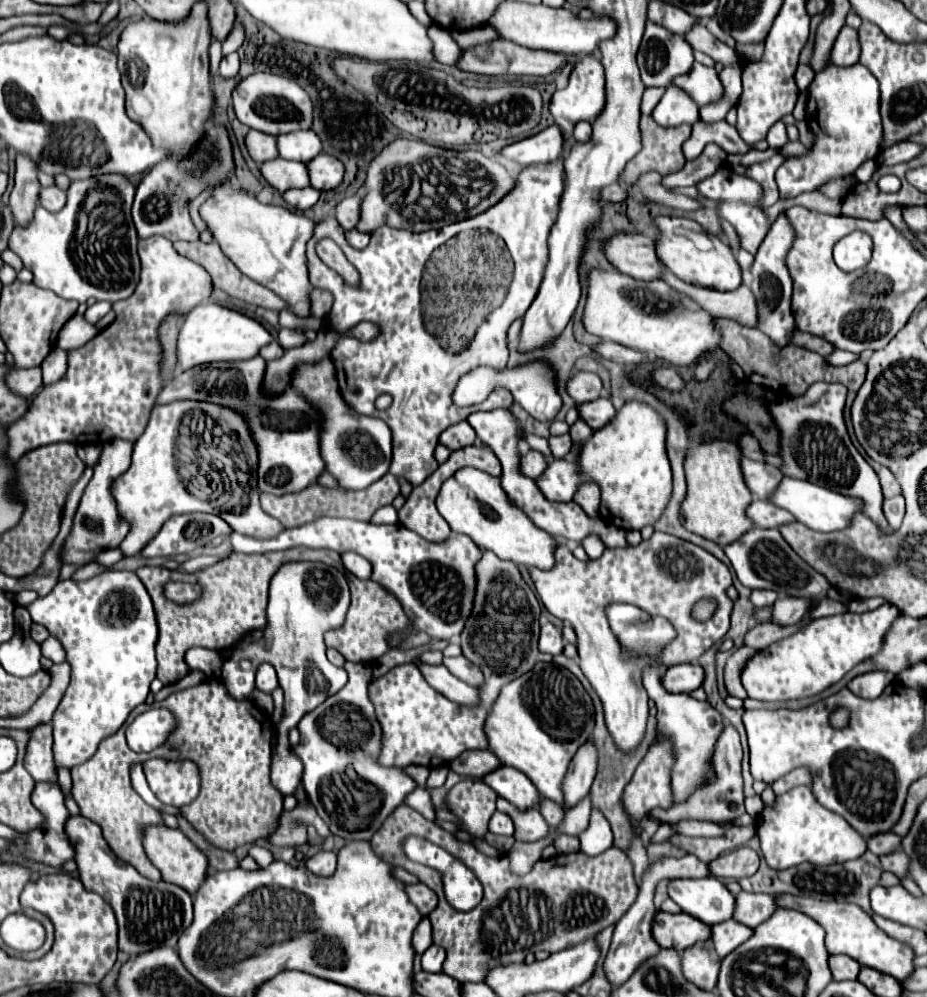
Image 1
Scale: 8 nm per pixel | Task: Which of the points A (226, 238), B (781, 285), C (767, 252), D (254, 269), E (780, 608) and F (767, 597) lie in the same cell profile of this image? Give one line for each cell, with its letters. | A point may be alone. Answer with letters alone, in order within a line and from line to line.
A D
B C
E
F

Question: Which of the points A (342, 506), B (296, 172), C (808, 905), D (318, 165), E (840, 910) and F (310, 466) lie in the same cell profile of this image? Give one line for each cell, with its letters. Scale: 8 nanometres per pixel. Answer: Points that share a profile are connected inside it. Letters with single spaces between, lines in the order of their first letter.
A
B
C E
D
F

